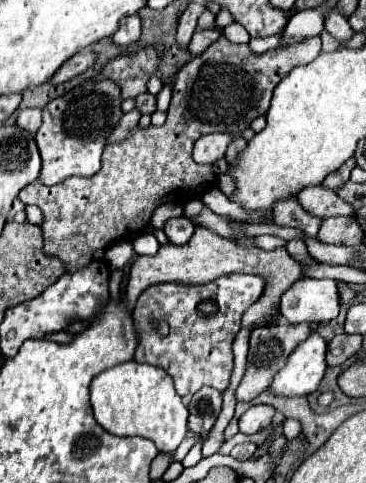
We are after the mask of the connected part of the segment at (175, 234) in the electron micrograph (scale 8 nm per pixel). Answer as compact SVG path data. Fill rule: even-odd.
M176 217L176 219L168 219L164 225L164 233L170 239L170 243L174 245L184 245L190 241L192 233L194 233L194 225L186 219L186 217Z

